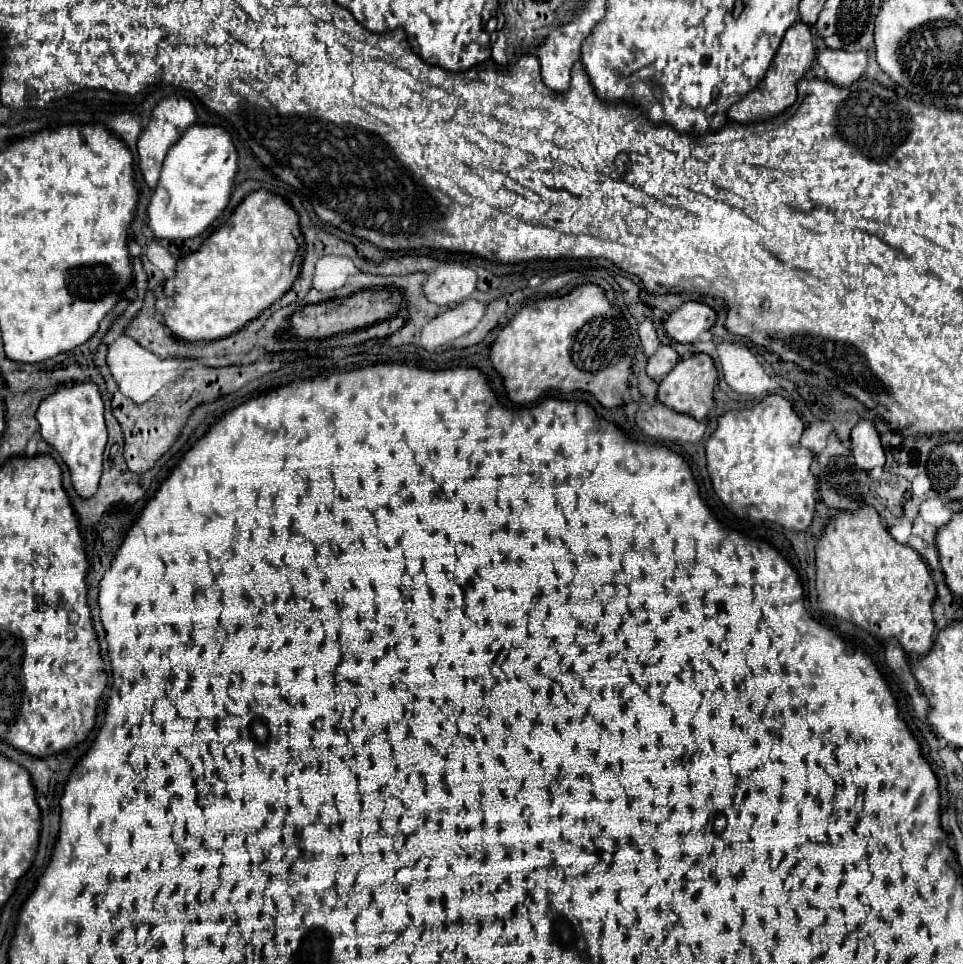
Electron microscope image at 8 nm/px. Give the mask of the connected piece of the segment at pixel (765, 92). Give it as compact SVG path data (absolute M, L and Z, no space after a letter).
M795 22L783 36L781 40L781 46L767 70L767 84L765 84L765 78L759 82L759 86L755 90L751 90L745 98L741 98L735 106L731 106L727 110L727 116L729 120L735 120L735 122L757 122L757 120L767 120L767 118L773 118L777 114L781 114L783 110L787 110L787 106L791 106L797 98L797 82L809 72L809 68L813 66L815 62L815 44L813 44L813 38L811 38L811 28L803 22Z

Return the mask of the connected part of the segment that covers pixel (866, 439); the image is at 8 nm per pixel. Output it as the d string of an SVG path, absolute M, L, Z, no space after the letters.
M861 420L851 430L851 450L855 456L855 464L861 470L873 470L885 464L885 452L879 440L879 432L875 430L873 422Z

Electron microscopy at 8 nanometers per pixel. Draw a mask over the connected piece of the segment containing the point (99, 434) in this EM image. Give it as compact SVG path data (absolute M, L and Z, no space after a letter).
M71 384L63 386L55 394L47 396L39 410L37 420L41 424L43 440L53 446L69 468L71 484L81 498L91 498L101 480L103 452L107 446L107 428L103 420L103 400L95 384Z

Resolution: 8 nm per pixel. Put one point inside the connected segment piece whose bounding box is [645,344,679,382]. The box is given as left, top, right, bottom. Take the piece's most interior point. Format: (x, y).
(661, 362)

